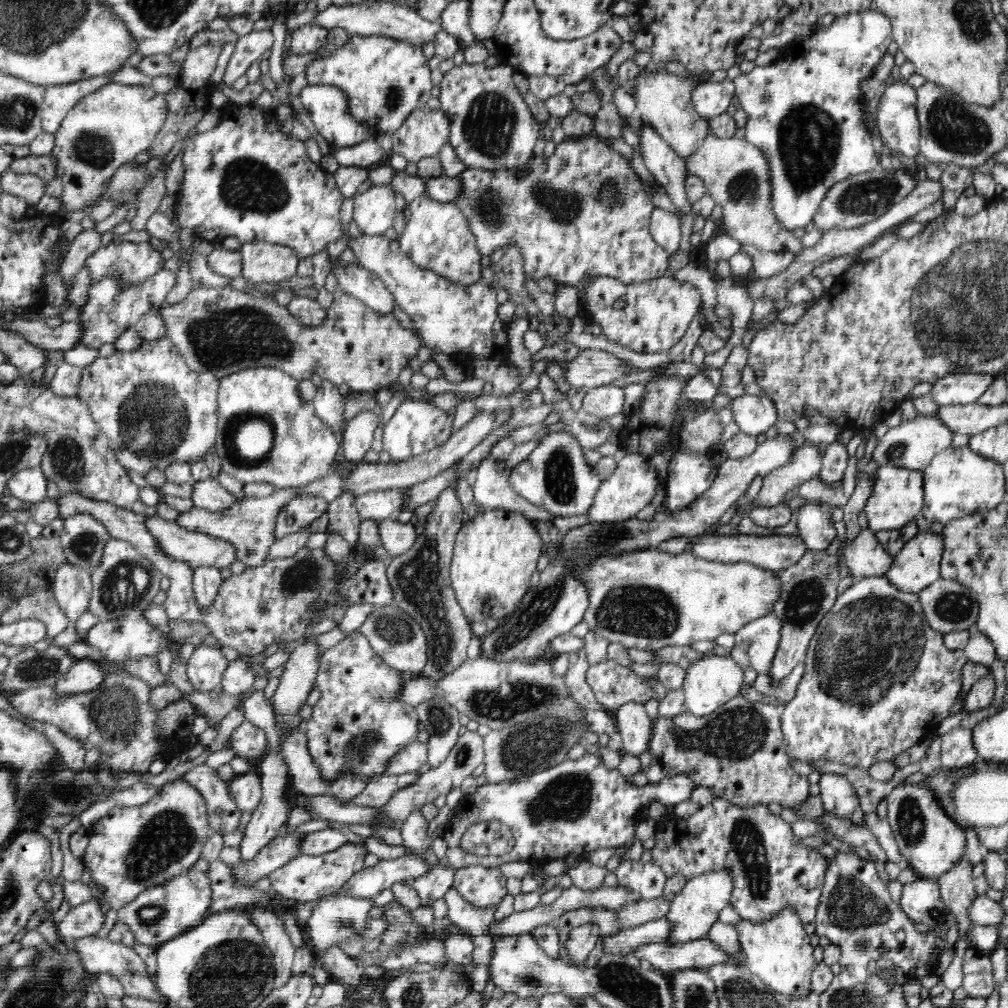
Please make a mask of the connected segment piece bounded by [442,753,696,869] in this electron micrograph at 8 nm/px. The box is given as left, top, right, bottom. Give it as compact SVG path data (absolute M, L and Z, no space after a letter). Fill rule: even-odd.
M585 753L576 760L567 759L549 769L538 771L538 774L515 778L512 781L499 783L486 782L478 786L472 794L464 796L460 804L452 809L446 832L442 836L447 842L446 856L448 864L457 869L465 866L499 867L503 862L526 861L534 866L541 866L550 860L564 859L572 854L576 860L582 861L590 852L600 848L618 848L628 850L635 839L636 828L640 820L646 816L648 807L657 798L665 805L677 805L690 799L690 793L695 786L691 773L682 772L673 777L667 777L656 786L646 784L638 787L629 781L629 777L622 775L618 768L609 770L601 755ZM498 821L506 826L514 836L515 845L509 853L503 855L476 855L466 853L460 847L460 840L473 826L482 822Z

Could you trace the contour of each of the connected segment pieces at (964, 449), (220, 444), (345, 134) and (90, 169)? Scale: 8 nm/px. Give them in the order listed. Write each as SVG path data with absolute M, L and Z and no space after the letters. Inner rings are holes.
M970 445L948 447L940 451L922 471L924 475L924 504L922 516L930 523L960 518L974 511L985 511L998 506L1005 495L1005 474L1003 465L994 459L984 457Z
M254 367L229 374L218 381L217 439L214 447L221 458L221 469L242 484L270 483L276 489L300 488L333 472L340 435L322 422L313 403L302 400L299 382L278 367ZM250 419L264 419L274 430L272 450L258 460L240 456L234 436Z
M306 85L299 96L316 130L326 139L332 151L338 148L352 147L372 140L369 128L357 122L350 113L348 97L344 95L342 89L338 89L332 85Z
M105 85L82 98L66 114L55 133L56 176L63 184L62 203L68 213L83 211L85 215L97 205L106 184L122 164L132 162L150 147L166 122L166 94L158 94L150 86Z

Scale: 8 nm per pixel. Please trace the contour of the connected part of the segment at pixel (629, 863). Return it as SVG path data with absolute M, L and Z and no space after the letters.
M621 853L619 867L615 871L619 884L638 891L644 900L662 897L669 880L666 873L652 862L643 864L639 860L624 858L626 856Z

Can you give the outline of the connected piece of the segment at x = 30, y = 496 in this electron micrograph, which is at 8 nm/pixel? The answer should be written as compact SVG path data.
M41 467L24 468L8 478L8 489L12 496L29 503L42 502L47 498L48 480Z

